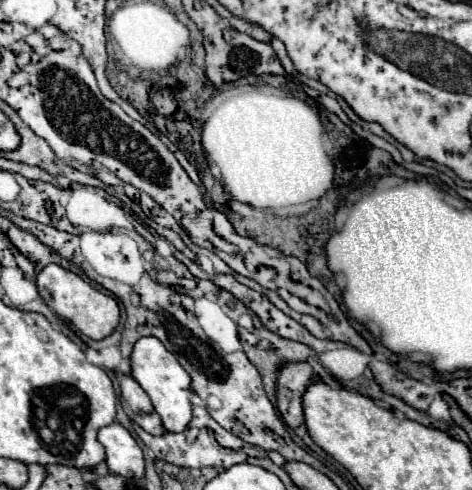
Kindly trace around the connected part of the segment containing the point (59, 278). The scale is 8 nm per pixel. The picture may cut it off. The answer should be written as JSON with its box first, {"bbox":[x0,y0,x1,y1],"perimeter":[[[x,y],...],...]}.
{"bbox":[36,265,120,339],"perimeter":[[[46,265],[36,279],[38,287],[48,289],[48,293],[54,299],[54,311],[62,317],[66,317],[68,321],[72,321],[84,335],[88,335],[90,339],[104,339],[108,337],[114,327],[118,325],[120,319],[120,307],[116,303],[114,297],[108,297],[104,293],[100,293],[98,289],[94,289],[90,283],[86,283],[80,275],[60,267],[60,265]]]}

